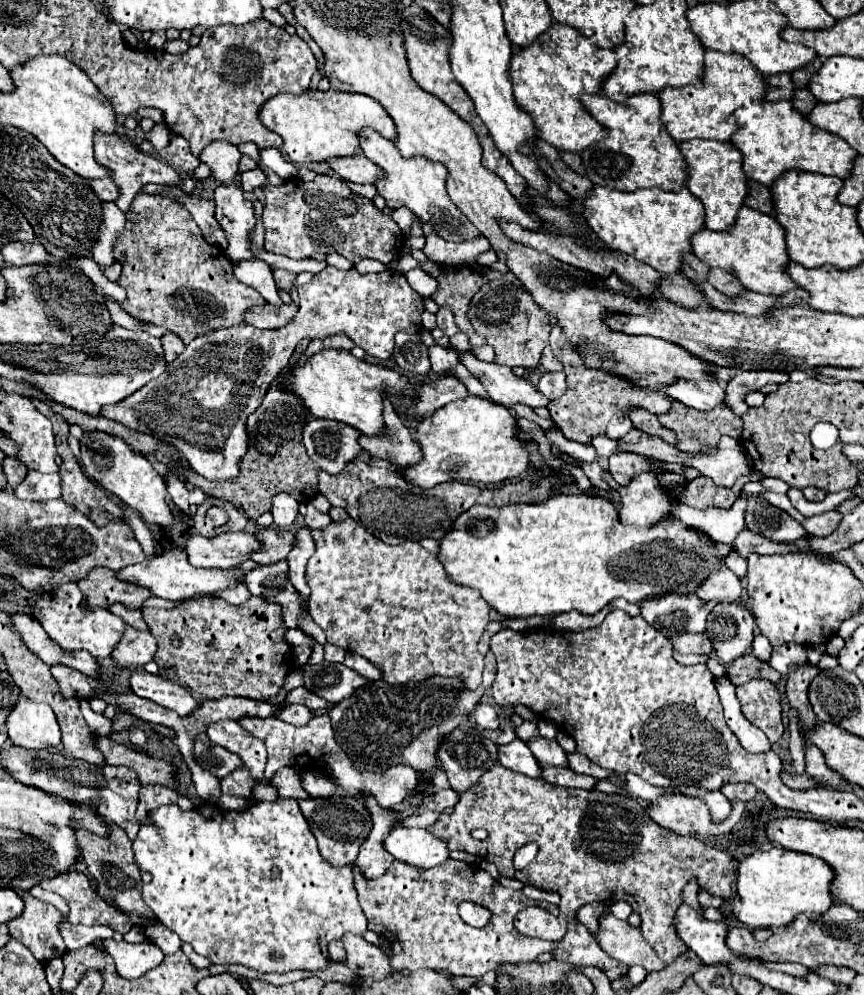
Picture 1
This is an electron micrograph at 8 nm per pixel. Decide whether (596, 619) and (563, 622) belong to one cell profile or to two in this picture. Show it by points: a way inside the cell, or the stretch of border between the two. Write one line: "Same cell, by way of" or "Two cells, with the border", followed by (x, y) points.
Same cell, by way of (580, 620)

